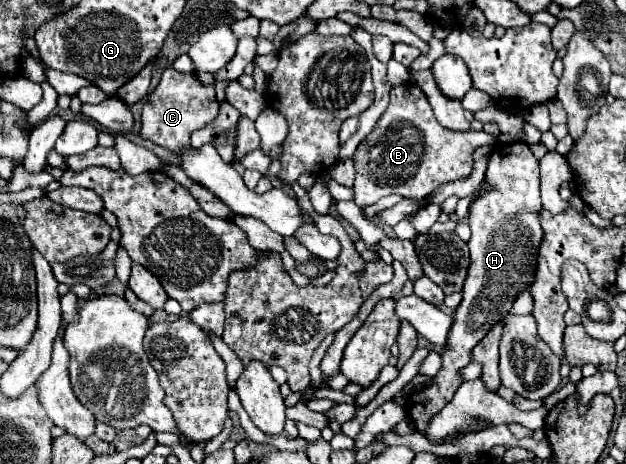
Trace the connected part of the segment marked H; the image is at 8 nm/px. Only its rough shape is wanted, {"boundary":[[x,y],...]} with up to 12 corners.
{"boundary":[[526,143],[494,147],[468,211],[470,267],[426,429],[474,345],[536,279],[542,201]]}

